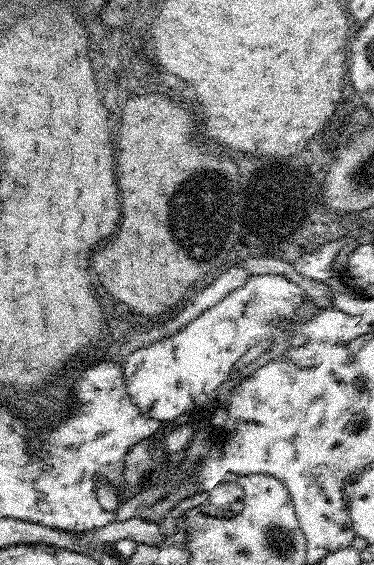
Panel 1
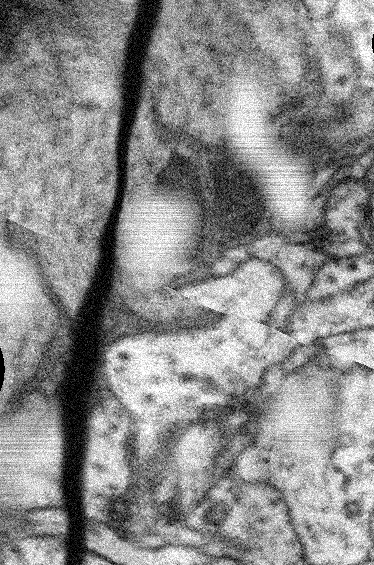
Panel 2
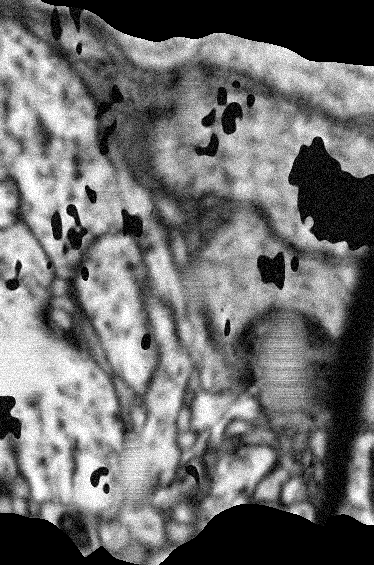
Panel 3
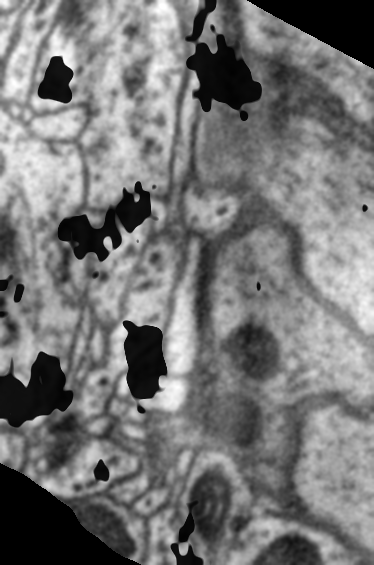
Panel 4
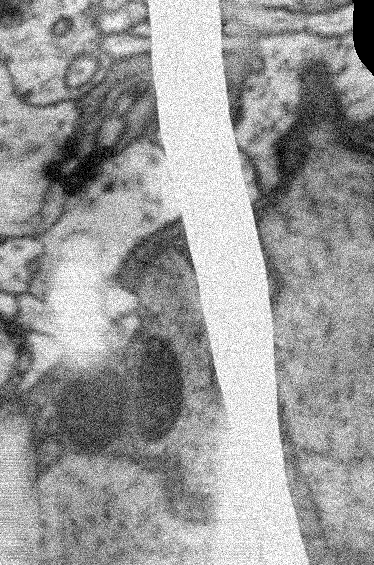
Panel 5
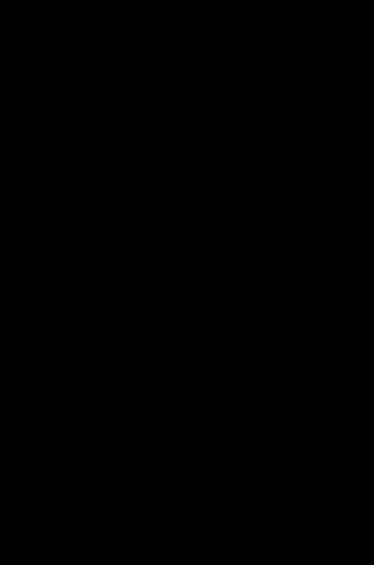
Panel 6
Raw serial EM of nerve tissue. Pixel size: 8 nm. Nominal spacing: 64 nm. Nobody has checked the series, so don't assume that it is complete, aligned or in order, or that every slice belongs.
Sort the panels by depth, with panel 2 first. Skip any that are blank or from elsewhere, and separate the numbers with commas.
2, 5, 1, 3, 4

